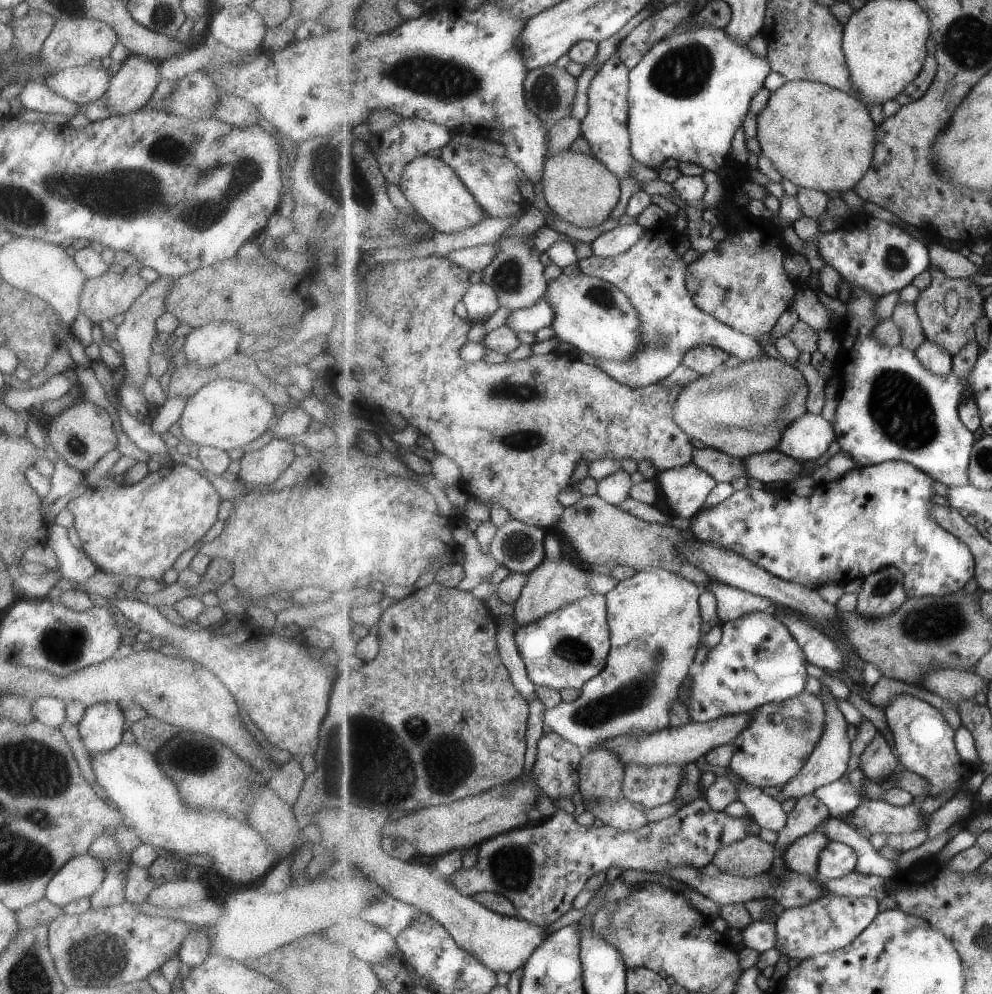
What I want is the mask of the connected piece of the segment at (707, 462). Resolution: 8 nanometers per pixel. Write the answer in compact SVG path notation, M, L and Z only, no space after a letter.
M698 445L693 452L693 464L705 470L709 476L713 476L717 483L746 477L743 460L727 456L715 448Z

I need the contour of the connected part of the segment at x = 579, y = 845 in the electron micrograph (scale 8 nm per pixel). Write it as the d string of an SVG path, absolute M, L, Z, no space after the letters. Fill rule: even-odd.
M707 798L695 800L683 804L683 806L669 818L660 822L649 822L639 830L632 832L617 830L613 826L605 825L601 828L581 826L577 824L571 815L557 810L552 817L544 821L532 822L522 828L495 836L485 840L478 848L477 864L455 874L452 880L457 888L474 897L478 893L495 892L509 898L521 918L533 922L535 926L549 926L561 916L571 910L573 900L579 896L579 892L586 888L587 882L601 872L607 872L617 866L622 869L644 870L661 873L661 870L669 870L675 866L693 866L693 868L707 867L714 863L717 852L739 842L748 836L749 819L733 818L727 812L717 812L709 805Z

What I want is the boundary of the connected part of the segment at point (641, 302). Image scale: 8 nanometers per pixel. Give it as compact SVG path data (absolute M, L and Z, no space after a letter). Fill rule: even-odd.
M659 227L657 230L648 230L644 238L639 240L639 244L635 244L624 254L609 258L592 255L578 263L581 273L605 280L627 294L641 314L641 344L645 344L645 348L635 360L611 362L588 358L590 363L625 386L647 387L667 378L677 366L683 364L685 352L699 344L717 346L742 361L752 361L765 356L763 346L753 336L735 330L696 306L686 283L689 265L673 246L678 237L679 235L669 234L663 227Z

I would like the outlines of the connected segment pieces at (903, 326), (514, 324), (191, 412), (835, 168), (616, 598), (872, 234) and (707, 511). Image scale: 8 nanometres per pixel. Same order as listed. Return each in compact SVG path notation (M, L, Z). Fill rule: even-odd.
M901 303L895 306L891 318L902 332L904 347L915 351L926 341L926 334L915 303Z
M549 292L535 302L535 306L511 312L506 319L506 325L517 333L529 332L535 334L541 328L553 327L555 322L555 306L549 302Z
M221 379L207 382L185 401L179 429L190 446L209 446L223 452L242 448L259 438L274 420L273 404L251 384Z
M808 80L787 81L771 93L766 107L758 115L760 149L793 185L824 192L850 191L868 173L874 159L878 130L870 110L868 104L865 106L855 96L849 96L847 92L841 92L835 87ZM807 172L817 174L817 180L807 180Z
M663 568L638 571L633 577L620 582L608 592L608 622L612 650L608 666L597 677L583 686L577 701L563 701L556 708L545 709L543 725L545 730L559 734L571 744L586 752L599 746L599 742L615 736L654 734L671 726L671 708L679 696L679 688L689 675L689 666L695 662L697 644L701 644L701 608L699 596L705 590L695 582Z
M864 213L850 215L831 232L821 232L819 223L817 219L803 215L793 228L805 242L812 242L817 246L825 264L836 268L845 281L875 297L885 296L889 292L900 293L907 286L913 285L915 278L931 266L930 244L916 239L899 225Z
M887 461L856 466L840 479L824 482L825 486L818 484L815 494L809 498L799 498L787 485L775 490L745 487L717 506L703 508L693 518L690 532L701 542L719 544L779 578L810 589L830 582L844 584L855 578L864 580L886 567L897 567L905 573L904 587L909 597L943 597L961 592L967 582L975 578L976 558L963 539L934 519L933 496L937 494L937 481L913 463Z

